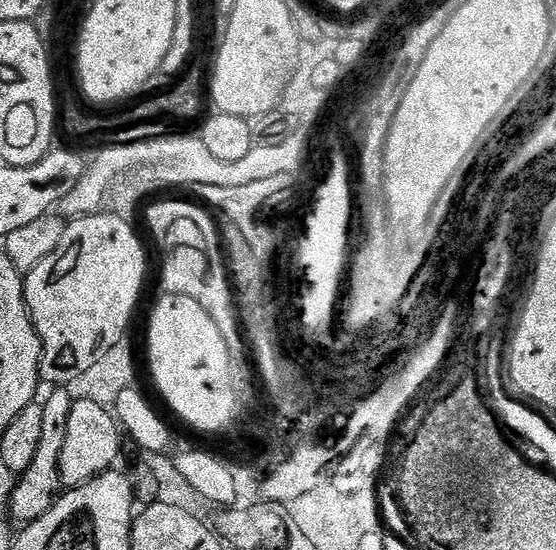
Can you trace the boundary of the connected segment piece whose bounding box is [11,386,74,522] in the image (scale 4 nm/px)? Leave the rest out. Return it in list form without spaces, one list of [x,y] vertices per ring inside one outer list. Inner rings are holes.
[[[56,386],[45,400],[42,400],[42,442],[38,442],[38,454],[34,454],[34,462],[25,470],[16,481],[11,499],[11,519],[18,522],[31,522],[36,520],[46,510],[50,510],[61,495],[60,483],[60,455],[62,446],[66,442],[66,426],[70,422],[73,393],[64,386]]]

